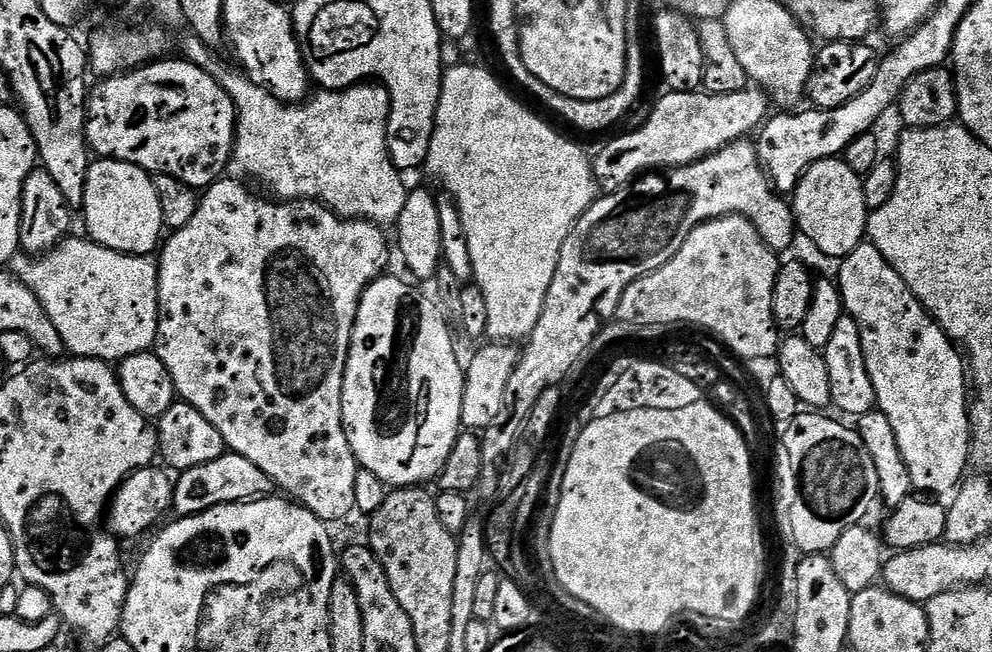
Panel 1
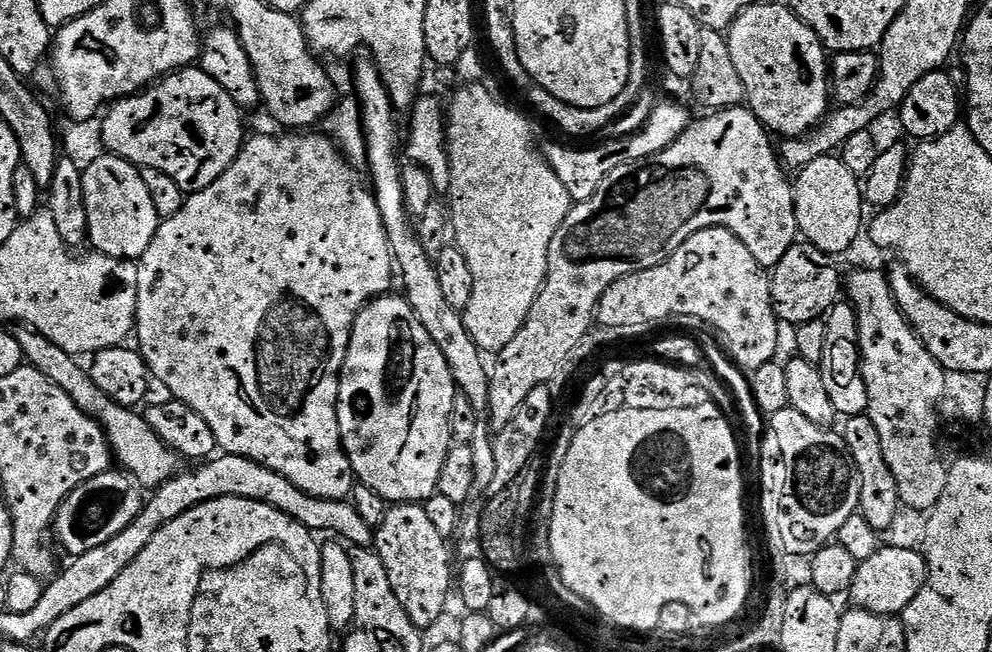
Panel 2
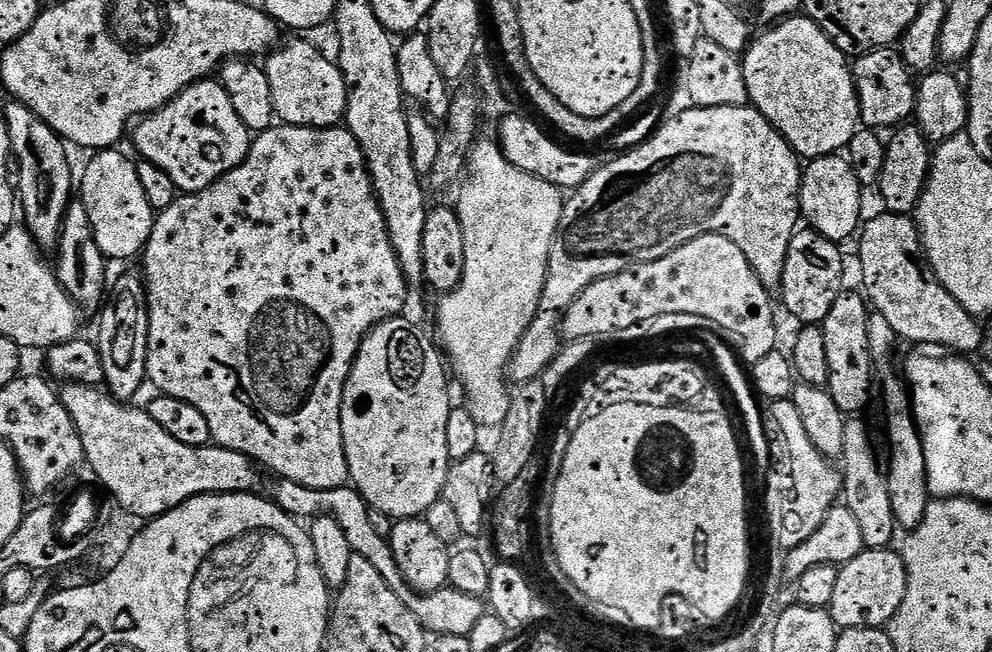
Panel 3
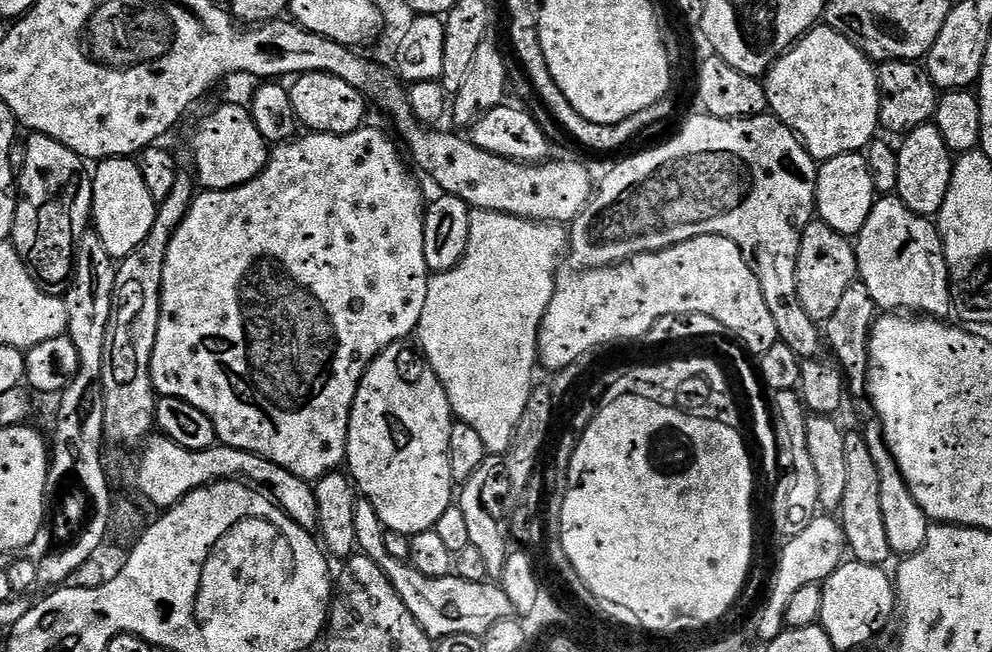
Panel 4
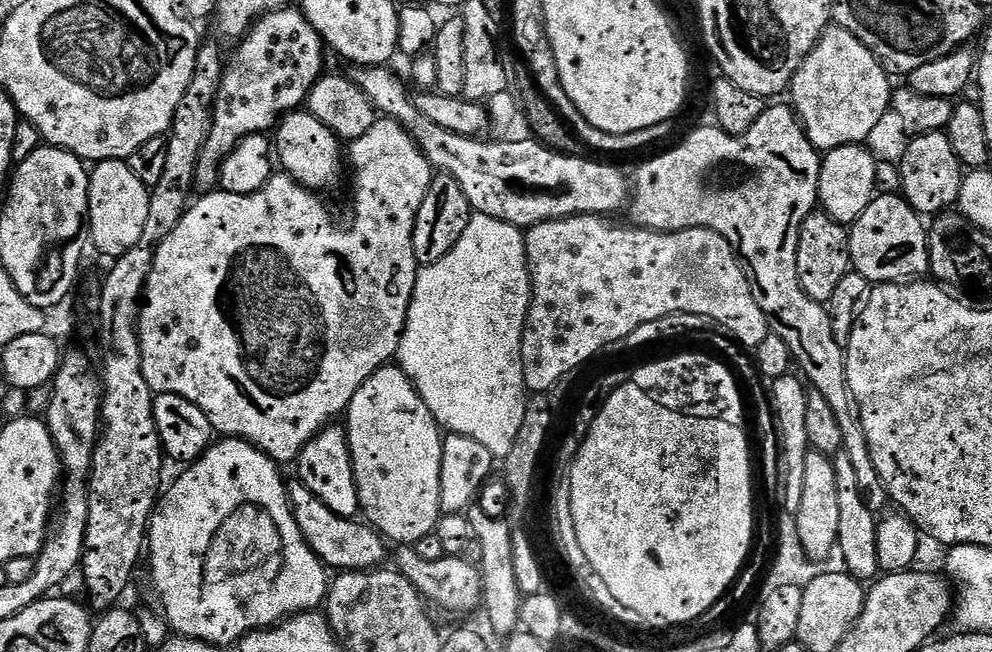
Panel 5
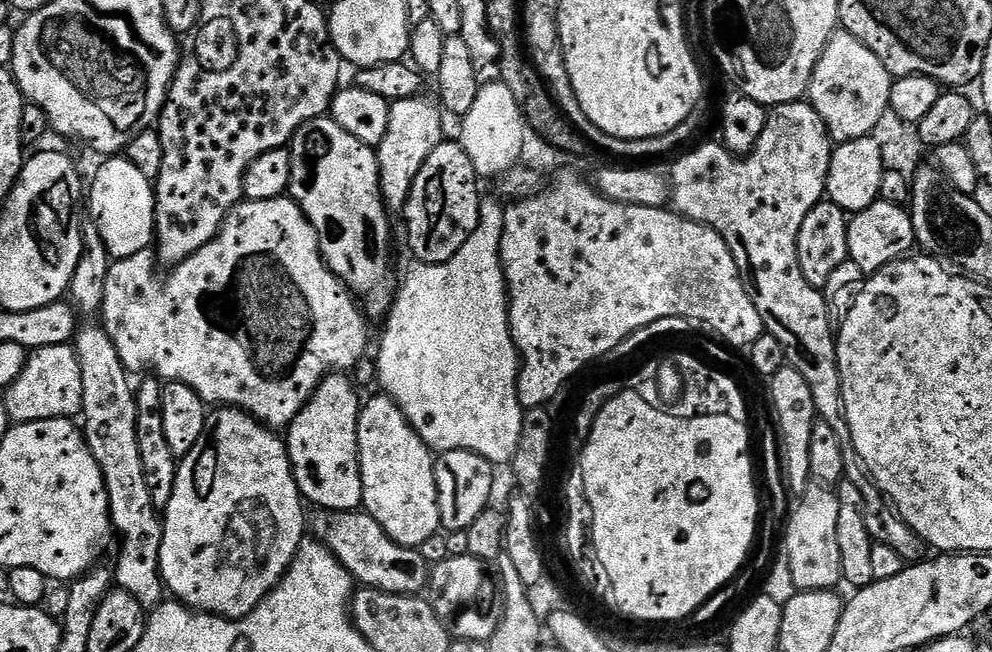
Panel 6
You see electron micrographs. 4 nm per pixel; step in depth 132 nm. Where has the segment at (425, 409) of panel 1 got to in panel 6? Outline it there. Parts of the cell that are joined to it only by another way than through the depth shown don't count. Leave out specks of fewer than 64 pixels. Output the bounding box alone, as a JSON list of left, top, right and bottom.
[358,394,441,549]

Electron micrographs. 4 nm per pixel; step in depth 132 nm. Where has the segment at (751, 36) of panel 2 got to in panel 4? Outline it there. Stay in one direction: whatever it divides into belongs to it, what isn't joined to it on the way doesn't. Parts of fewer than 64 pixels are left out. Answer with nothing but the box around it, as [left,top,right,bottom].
[763,26,881,162]

